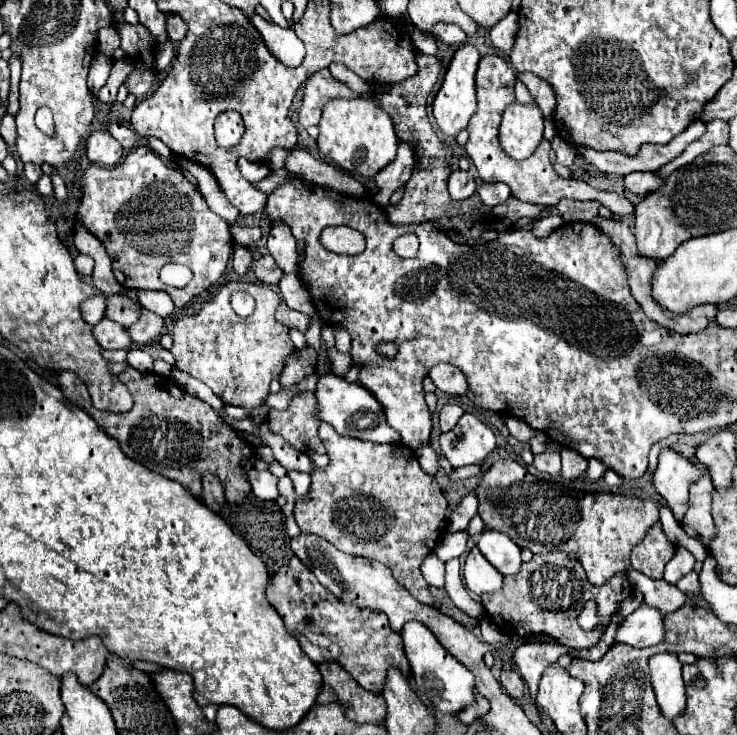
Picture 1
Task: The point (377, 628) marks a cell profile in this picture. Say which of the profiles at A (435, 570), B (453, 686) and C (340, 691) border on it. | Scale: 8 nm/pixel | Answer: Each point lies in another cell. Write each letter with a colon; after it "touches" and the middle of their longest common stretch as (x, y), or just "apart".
A: apart
B: touches (404, 652)
C: touches (350, 674)

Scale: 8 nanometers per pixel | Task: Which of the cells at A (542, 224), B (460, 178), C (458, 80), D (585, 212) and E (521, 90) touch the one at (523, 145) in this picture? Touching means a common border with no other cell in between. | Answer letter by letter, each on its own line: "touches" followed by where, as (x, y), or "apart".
A: apart
B: apart
C: apart
D: apart
E: touches (524, 103)

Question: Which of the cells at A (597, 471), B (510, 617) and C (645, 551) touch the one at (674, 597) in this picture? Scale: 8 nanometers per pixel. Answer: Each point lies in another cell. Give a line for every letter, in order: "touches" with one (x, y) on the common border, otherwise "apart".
A: apart
B: touches (629, 581)
C: touches (647, 576)

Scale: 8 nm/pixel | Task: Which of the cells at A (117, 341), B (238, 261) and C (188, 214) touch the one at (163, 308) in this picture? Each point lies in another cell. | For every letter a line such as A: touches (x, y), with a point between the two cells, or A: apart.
A: apart
B: apart
C: touches (160, 290)

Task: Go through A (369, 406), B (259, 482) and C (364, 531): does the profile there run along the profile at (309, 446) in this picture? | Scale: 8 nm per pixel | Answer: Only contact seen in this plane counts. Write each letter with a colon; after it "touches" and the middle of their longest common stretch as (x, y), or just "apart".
A: touches (318, 407)
B: apart
C: touches (321, 439)

